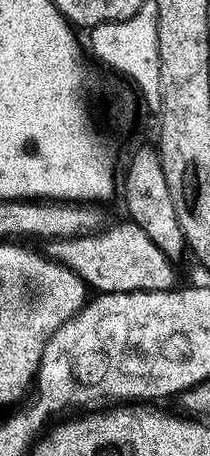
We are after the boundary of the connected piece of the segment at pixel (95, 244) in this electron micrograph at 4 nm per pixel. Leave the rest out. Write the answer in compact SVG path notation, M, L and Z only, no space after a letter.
M123 221L111 228L71 239L52 239L45 244L49 258L64 264L81 277L87 286L98 292L169 291L175 286L173 260L167 258L153 244L152 239L138 225Z

